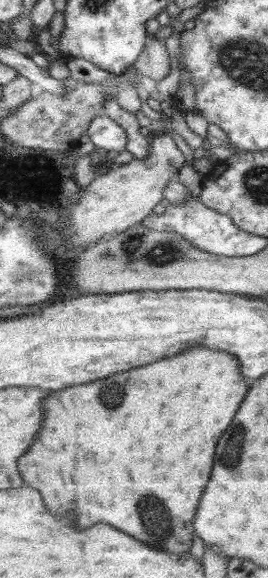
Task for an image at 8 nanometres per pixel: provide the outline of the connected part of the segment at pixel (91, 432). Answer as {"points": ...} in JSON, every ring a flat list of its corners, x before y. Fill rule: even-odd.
{"points":[[195,345,171,357,152,363,152,367,135,367,123,371,124,375,115,373,86,385,50,392,44,400,45,414,40,435,22,455,18,465,22,465,19,471,22,471,24,481,46,495,46,503,50,503,54,515,62,515,62,511,66,513,70,509,76,513,78,529,92,527,94,523,108,523,126,531,134,539,142,539,142,543,185,555,189,553,195,535,192,523,196,507,210,479,214,463,212,455,218,443,216,439,220,439,224,429,232,423,248,385,242,377,237,357,230,357,225,351],[160,513,166,515,164,523,158,523]]}

